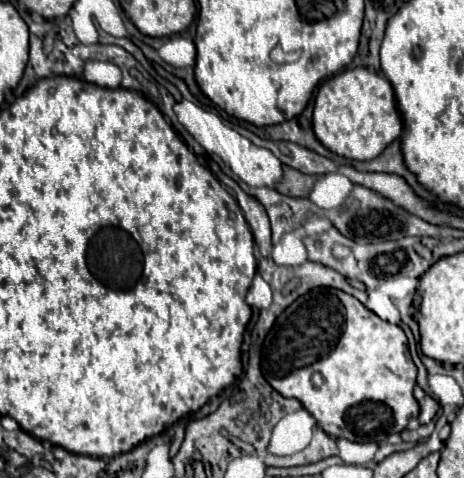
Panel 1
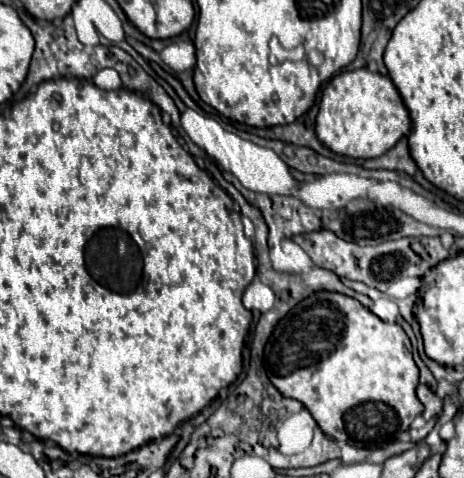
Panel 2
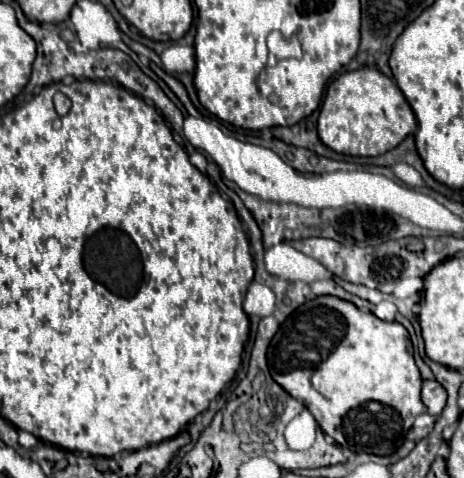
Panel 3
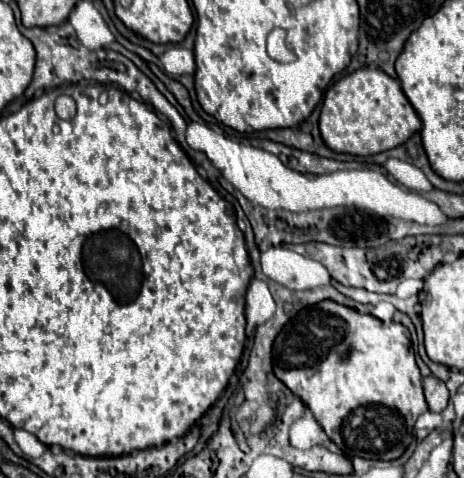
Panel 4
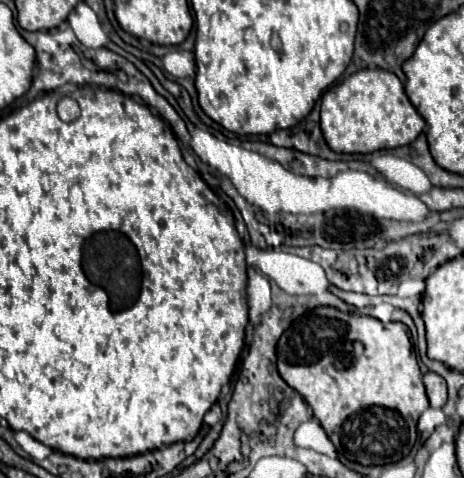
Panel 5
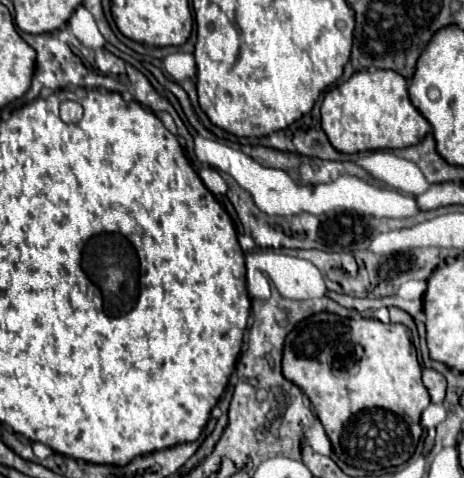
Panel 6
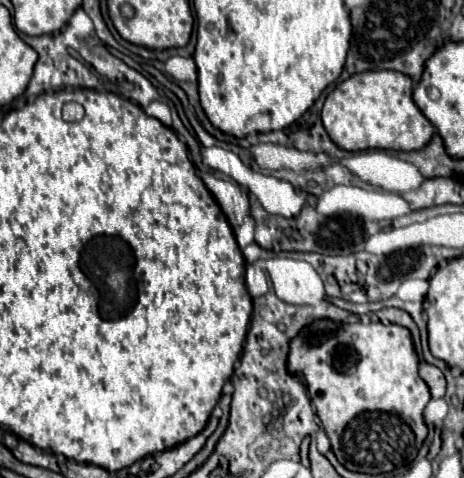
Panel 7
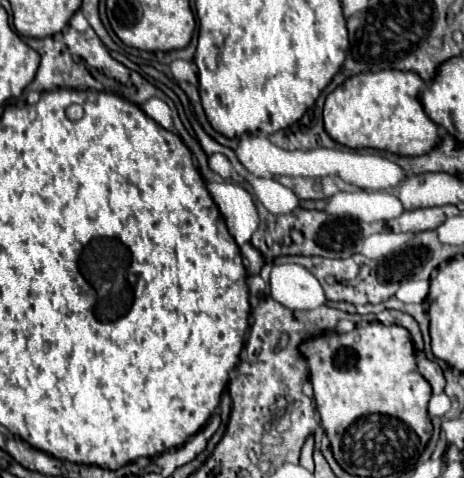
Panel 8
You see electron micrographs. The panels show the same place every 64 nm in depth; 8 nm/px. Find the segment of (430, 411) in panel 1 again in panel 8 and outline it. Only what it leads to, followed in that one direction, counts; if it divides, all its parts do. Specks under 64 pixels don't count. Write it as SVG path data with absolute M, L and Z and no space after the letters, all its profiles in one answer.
M420 356L418 372L428 380L428 384L432 386L434 394L442 394L444 392L444 374L442 374L442 368L436 362Z

